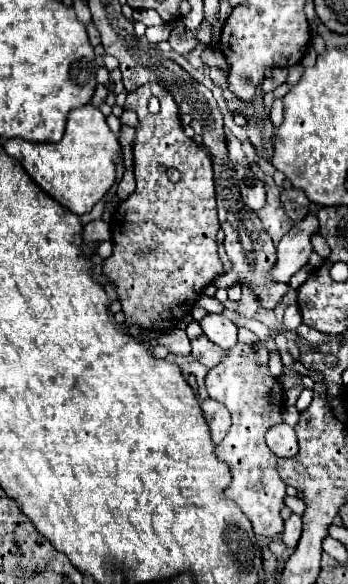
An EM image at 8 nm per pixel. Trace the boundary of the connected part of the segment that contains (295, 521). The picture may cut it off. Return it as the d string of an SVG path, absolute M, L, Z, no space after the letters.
M291 515L287 521L285 521L285 529L281 533L283 537L283 543L293 549L301 537L301 517L299 515Z

